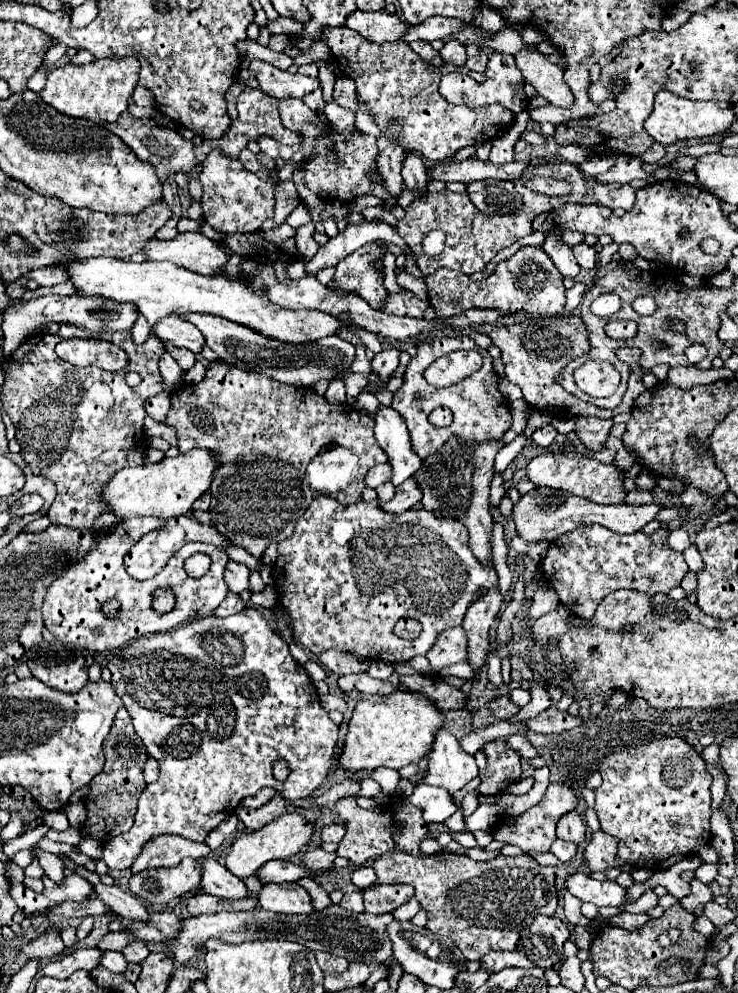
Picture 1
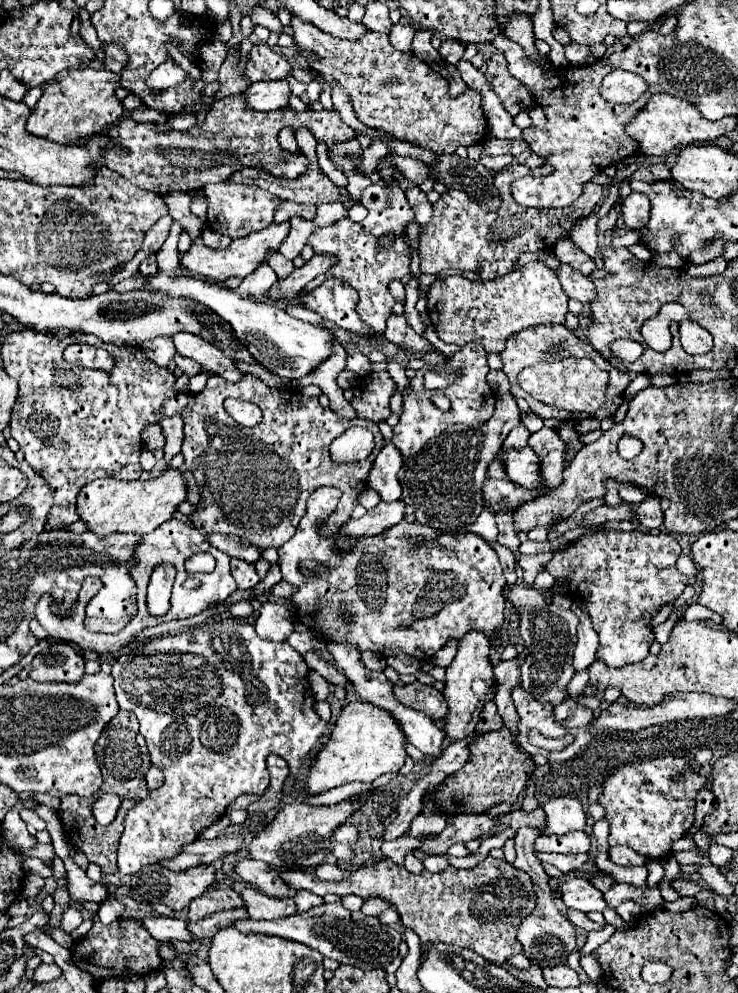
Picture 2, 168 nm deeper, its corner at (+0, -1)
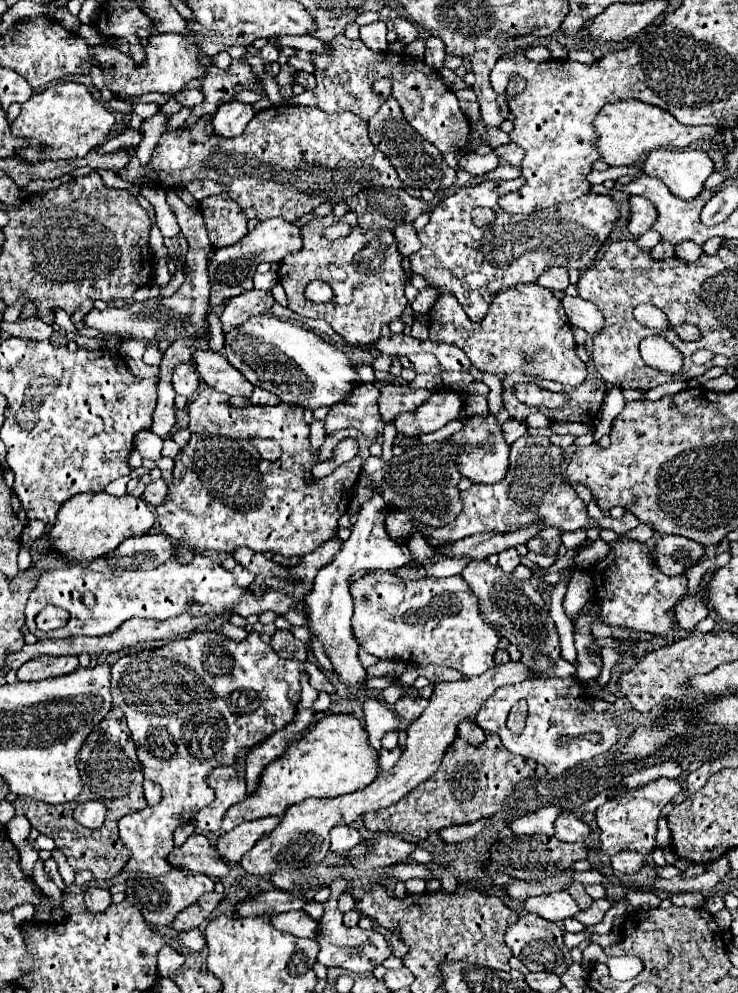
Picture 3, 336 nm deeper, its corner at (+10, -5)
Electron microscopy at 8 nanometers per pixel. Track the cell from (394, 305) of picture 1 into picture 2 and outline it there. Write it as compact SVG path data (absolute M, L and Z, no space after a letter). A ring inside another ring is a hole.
M391 314L387 320L387 330L385 330L385 338L397 346L403 346L409 352L427 352L427 350L435 350L423 336L419 336L407 322L405 314Z

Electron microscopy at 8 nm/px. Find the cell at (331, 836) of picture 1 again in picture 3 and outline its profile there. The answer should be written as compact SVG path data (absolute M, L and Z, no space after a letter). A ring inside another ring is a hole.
M335 826L331 830L331 850L333 852L347 852L361 842L361 834L353 826Z

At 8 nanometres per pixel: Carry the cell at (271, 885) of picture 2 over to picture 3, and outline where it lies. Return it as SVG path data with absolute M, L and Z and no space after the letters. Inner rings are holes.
M191 834L181 848L173 848L171 856L173 868L181 868L189 874L207 874L207 876L225 876L229 866L221 858L211 856L211 844L203 834Z

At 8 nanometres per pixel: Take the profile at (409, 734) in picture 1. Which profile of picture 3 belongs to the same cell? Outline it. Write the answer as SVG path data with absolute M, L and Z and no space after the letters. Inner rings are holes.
M331 714L321 718L313 730L309 730L301 740L293 742L287 752L267 764L259 778L257 790L243 802L233 804L221 822L221 830L227 832L241 822L259 820L265 816L283 816L283 812L299 804L305 798L335 798L369 786L379 774L377 752L371 750L367 742L367 732L355 716Z

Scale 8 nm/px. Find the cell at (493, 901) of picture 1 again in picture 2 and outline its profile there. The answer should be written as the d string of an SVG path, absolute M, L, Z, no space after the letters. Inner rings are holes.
M491 856L469 870L447 866L443 872L423 870L421 874L413 874L405 866L385 858L373 866L359 868L351 878L341 882L319 880L315 872L305 870L281 872L281 878L295 890L309 890L317 896L381 896L395 906L403 926L411 926L419 934L421 946L425 946L427 940L441 940L445 944L469 948L497 964L503 964L507 958L521 952L517 924L521 924L523 916L527 916L535 906L535 902L531 902L535 900L531 878L507 860Z

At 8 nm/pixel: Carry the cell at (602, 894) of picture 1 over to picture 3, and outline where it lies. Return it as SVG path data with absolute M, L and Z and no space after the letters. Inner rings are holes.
M559 890L559 892L549 892L549 894L527 898L523 902L523 910L537 914L537 916L551 920L551 922L561 922L565 918L575 916L579 906L565 890Z

